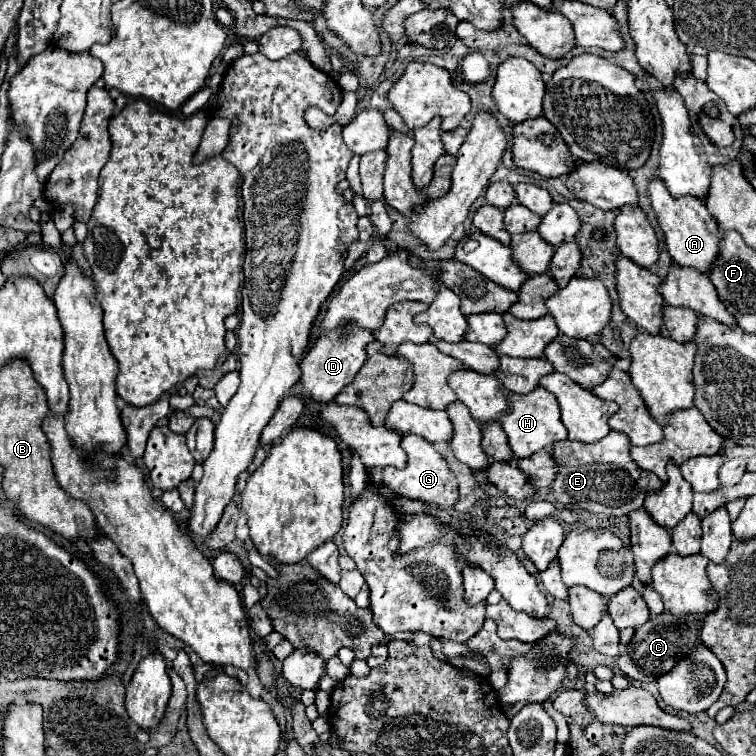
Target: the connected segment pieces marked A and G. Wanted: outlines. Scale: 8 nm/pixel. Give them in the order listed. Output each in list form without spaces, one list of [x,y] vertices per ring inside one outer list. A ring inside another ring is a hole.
[[[651,178],[647,190],[649,190],[651,206],[657,214],[659,228],[665,234],[665,246],[673,262],[679,266],[693,266],[699,268],[701,272],[709,272],[717,256],[717,244],[721,240],[721,232],[717,228],[717,220],[707,212],[705,202],[695,196],[683,196],[681,200],[675,200],[661,178]]]
[[[415,434],[403,436],[401,448],[407,454],[407,466],[401,468],[401,470],[383,468],[381,484],[387,486],[389,490],[393,490],[397,496],[403,496],[403,498],[409,498],[409,500],[419,500],[419,502],[449,510],[457,502],[459,496],[457,496],[455,474],[447,468],[443,456],[433,448],[433,444],[429,444],[427,440],[423,440],[421,436],[415,436]]]

